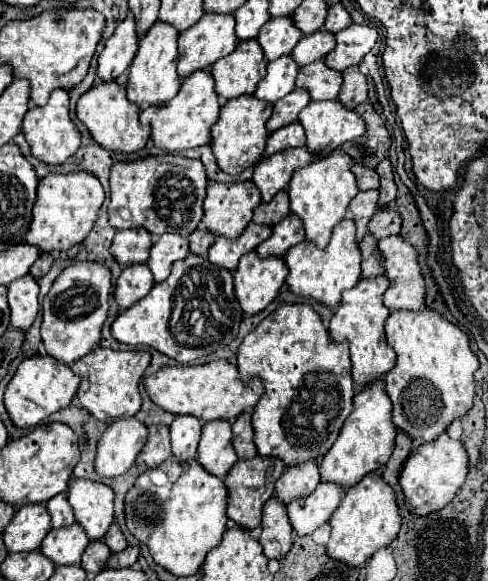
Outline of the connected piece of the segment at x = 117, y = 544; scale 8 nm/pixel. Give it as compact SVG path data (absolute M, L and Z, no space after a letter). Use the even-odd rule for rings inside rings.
M113 523L113 525L109 527L109 533L105 533L103 543L111 549L111 553L119 553L119 551L123 551L123 549L127 547L127 541L125 541L123 533L119 531L119 525L117 525L117 523Z

